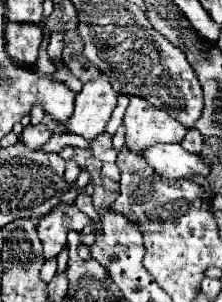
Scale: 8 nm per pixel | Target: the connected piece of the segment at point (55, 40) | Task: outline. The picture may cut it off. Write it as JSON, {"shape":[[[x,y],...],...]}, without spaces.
{"shape":[[[58,30],[58,32],[52,32],[50,34],[50,44],[48,44],[48,56],[52,60],[60,60],[62,56],[62,48],[64,48],[64,30]]]}

